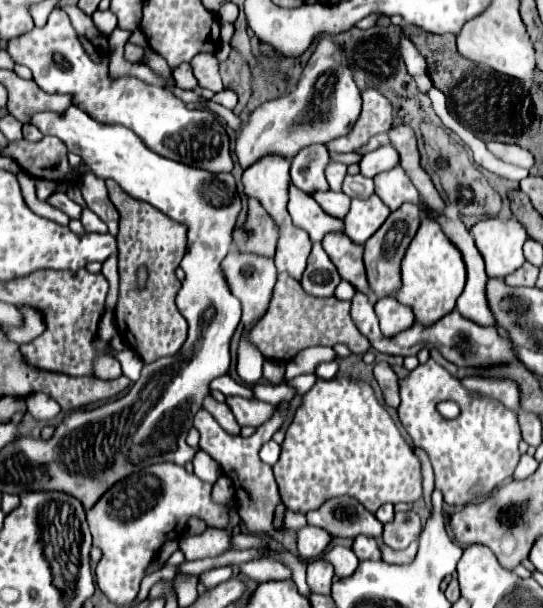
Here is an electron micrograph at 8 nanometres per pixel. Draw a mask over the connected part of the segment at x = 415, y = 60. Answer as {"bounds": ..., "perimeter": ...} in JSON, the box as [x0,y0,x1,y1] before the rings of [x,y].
{"bounds":[398,34,426,74],"perimeter":[[[402,34],[400,36],[400,44],[398,44],[398,52],[406,64],[408,74],[426,74],[426,60],[422,58],[422,54],[416,50],[416,46]]]}

